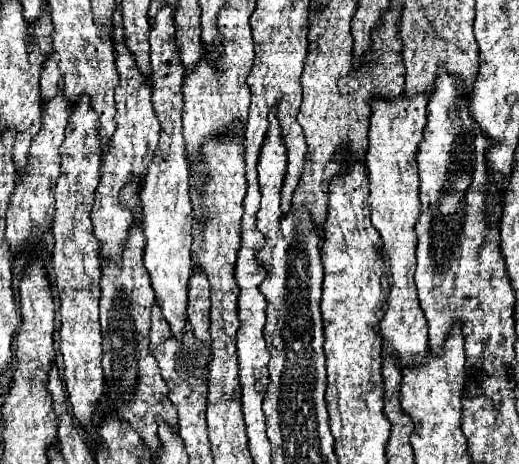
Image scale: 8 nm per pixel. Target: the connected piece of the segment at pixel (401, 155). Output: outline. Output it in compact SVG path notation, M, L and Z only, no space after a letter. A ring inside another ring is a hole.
M430 92L406 98L372 98L370 108L370 130L368 130L368 180L370 180L370 210L372 226L380 232L384 240L382 258L386 262L386 274L390 280L388 312L380 322L382 332L382 352L396 352L400 366L412 364L424 358L428 350L428 322L422 314L416 296L414 272L416 272L416 222L420 218L420 198L418 198L418 164L416 152L426 126L426 104Z

